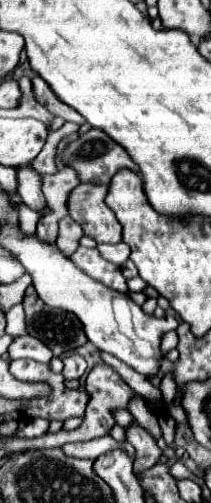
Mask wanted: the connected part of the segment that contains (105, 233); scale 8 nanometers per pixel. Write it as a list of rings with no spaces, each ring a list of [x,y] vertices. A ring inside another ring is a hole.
[[[81,183],[69,197],[69,215],[81,225],[83,233],[93,237],[97,243],[119,243],[121,225],[113,211],[105,203],[109,187]]]

